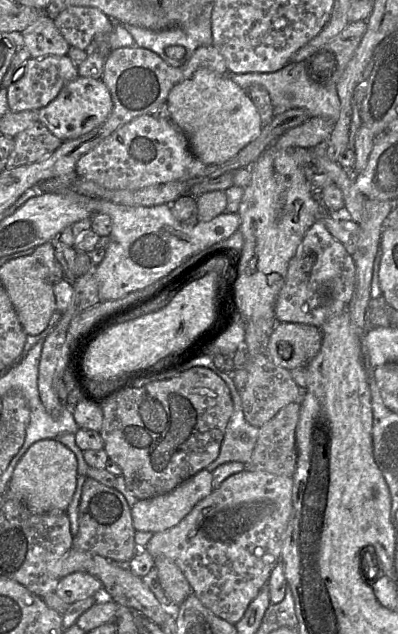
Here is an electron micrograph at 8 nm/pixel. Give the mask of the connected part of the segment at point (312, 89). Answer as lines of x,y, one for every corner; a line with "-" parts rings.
306,60
303,62
289,62
279,71
272,73
245,73
235,74
227,72
227,76
245,91
253,86
260,85
265,88
274,107
274,115
290,109
302,108
307,110
312,117
323,117
334,122
340,114
340,98
337,85
322,86
312,81
307,73

